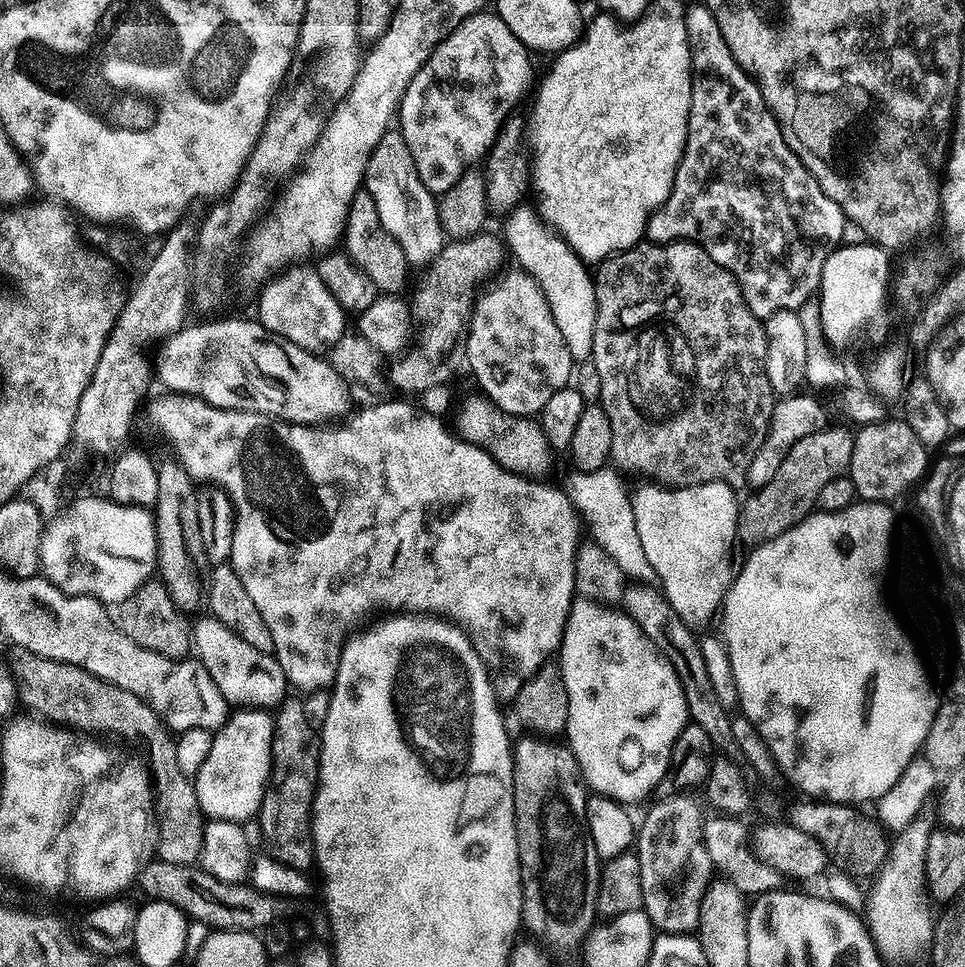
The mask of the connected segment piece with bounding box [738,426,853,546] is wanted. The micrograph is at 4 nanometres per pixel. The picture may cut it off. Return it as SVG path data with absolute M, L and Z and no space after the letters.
M826 426L820 432L806 434L802 442L794 442L786 458L782 458L782 466L778 466L774 478L757 489L748 501L743 501L738 529L739 539L743 543L745 540L748 546L765 544L788 532L795 524L801 524L816 508L816 499L822 486L826 486L830 478L847 473L852 457L853 437L840 436L839 430L832 427Z

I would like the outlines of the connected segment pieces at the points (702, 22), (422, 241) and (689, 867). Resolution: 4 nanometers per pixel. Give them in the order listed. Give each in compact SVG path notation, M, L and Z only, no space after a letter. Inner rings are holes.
M692 2L685 7L684 22L688 35L688 49L692 55L692 66L699 73L692 82L692 97L688 111L688 141L676 171L674 186L670 190L666 202L658 211L652 213L652 217L648 220L647 239L654 244L672 244L675 240L691 240L694 244L701 244L706 250L706 254L710 254L710 258L714 258L714 262L718 262L718 266L725 268L736 279L746 306L750 306L750 310L755 316L766 318L778 310L795 310L802 306L804 300L810 295L817 293L822 266L826 262L826 258L836 248L841 247L842 241L845 239L845 237L843 238L844 227L846 227L844 212L838 206L838 202L831 200L821 190L816 179L806 170L806 166L802 166L802 162L792 153L790 146L786 146L782 130L772 117L771 110L764 107L764 99L756 83L747 72L742 70L742 66L738 66L738 62L734 62L734 58L730 54L730 46L726 46L726 38L722 38L722 30L718 30L718 22L714 18L714 14L710 14L710 10L706 6Z
M389 130L378 142L366 166L362 188L374 198L374 206L378 206L378 218L390 238L402 246L406 262L413 269L423 269L432 264L446 243L436 209L438 200L422 182L422 178L418 178L414 158L410 158L410 150L399 130Z
M681 794L659 799L637 827L634 850L639 858L643 910L655 931L663 935L689 935L699 927L701 902L714 876L703 839L704 814L692 798Z

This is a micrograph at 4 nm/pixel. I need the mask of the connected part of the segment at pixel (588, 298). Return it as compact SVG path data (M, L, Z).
M535 207L516 208L508 213L503 224L502 239L507 251L511 259L513 256L520 263L517 265L538 282L550 306L550 314L554 314L554 323L562 334L562 342L566 342L566 350L570 350L570 358L574 362L591 361L596 321L596 281L589 265L574 254L562 237L545 225Z

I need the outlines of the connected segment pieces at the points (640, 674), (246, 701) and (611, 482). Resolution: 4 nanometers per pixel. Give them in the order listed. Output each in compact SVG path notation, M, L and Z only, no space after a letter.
M583 598L572 601L558 663L570 702L566 744L576 756L585 785L593 793L618 800L625 806L651 797L666 774L678 734L690 723L682 682L674 666L627 612Z
M206 614L200 621L195 621L192 629L192 642L194 645L195 655L201 664L210 670L210 678L214 678L214 686L222 690L222 698L229 706L235 706L240 710L272 710L286 699L290 692L290 685L282 666L277 662L272 652L263 652L255 646L250 646L234 630L230 630L224 623L217 620L212 614Z
M605 466L589 472L571 473L572 478L566 485L568 499L575 506L583 523L592 531L591 539L624 571L625 577L638 582L656 580L656 571L646 562L646 550L642 548L642 538L638 538L635 512L632 509L630 488L624 485L625 477L615 467Z

